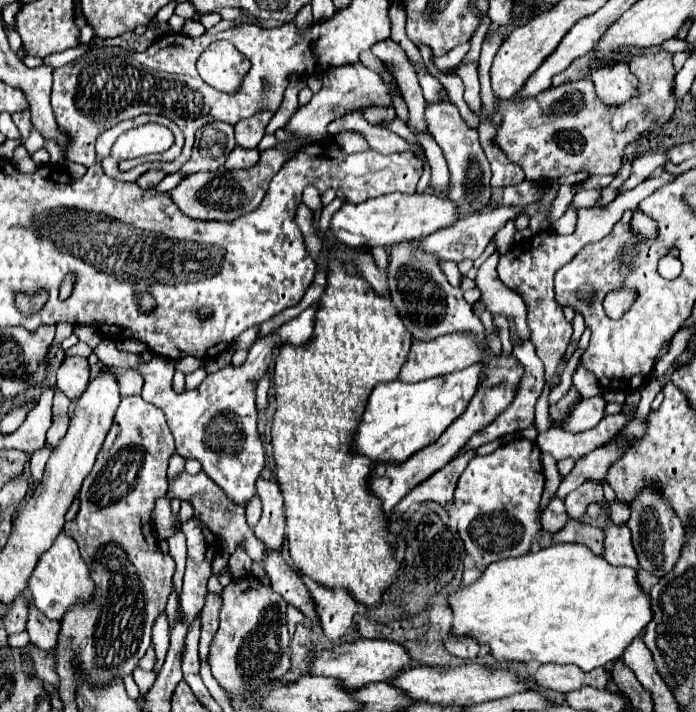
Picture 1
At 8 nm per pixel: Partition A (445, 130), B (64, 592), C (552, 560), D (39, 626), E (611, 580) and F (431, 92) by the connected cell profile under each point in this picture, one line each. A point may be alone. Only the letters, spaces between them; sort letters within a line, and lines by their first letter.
A
B
C E
D
F

